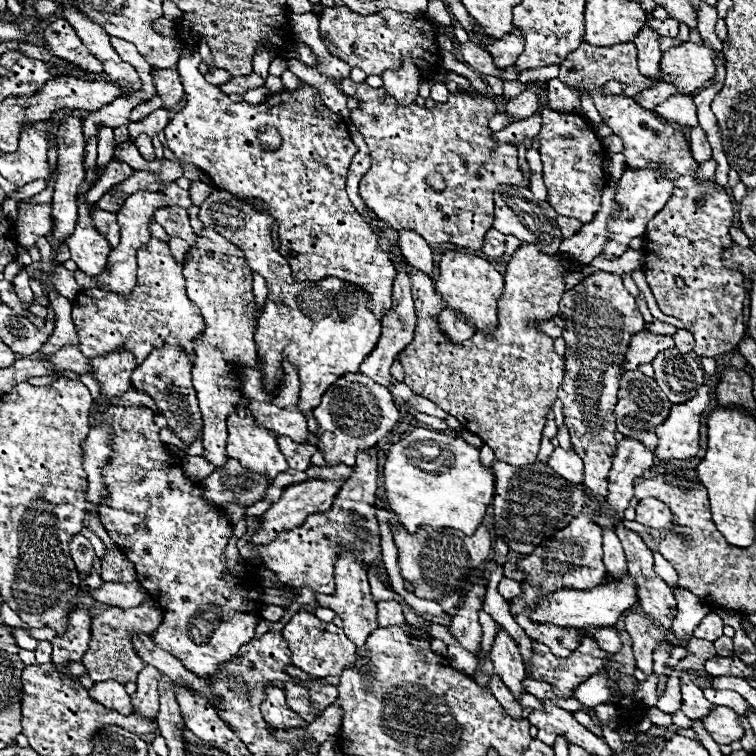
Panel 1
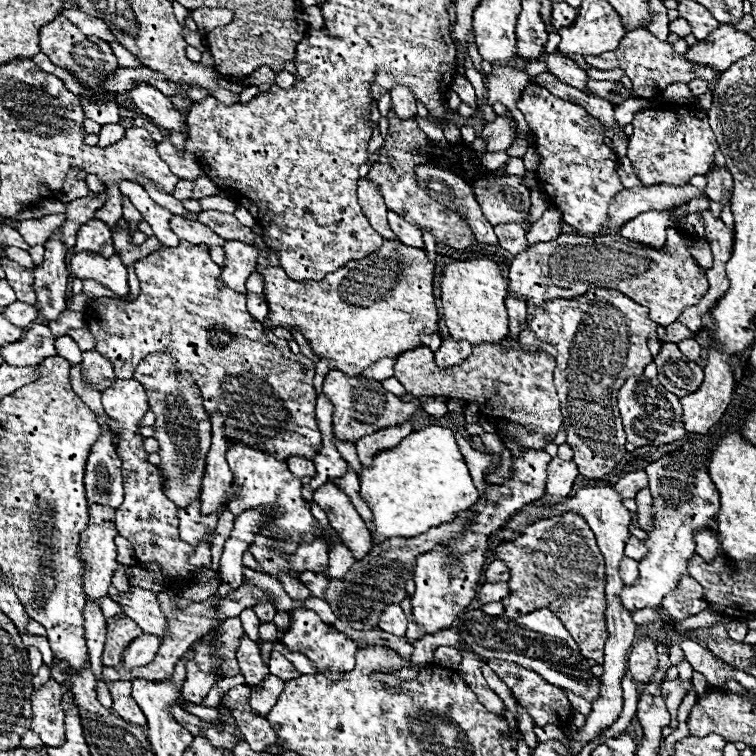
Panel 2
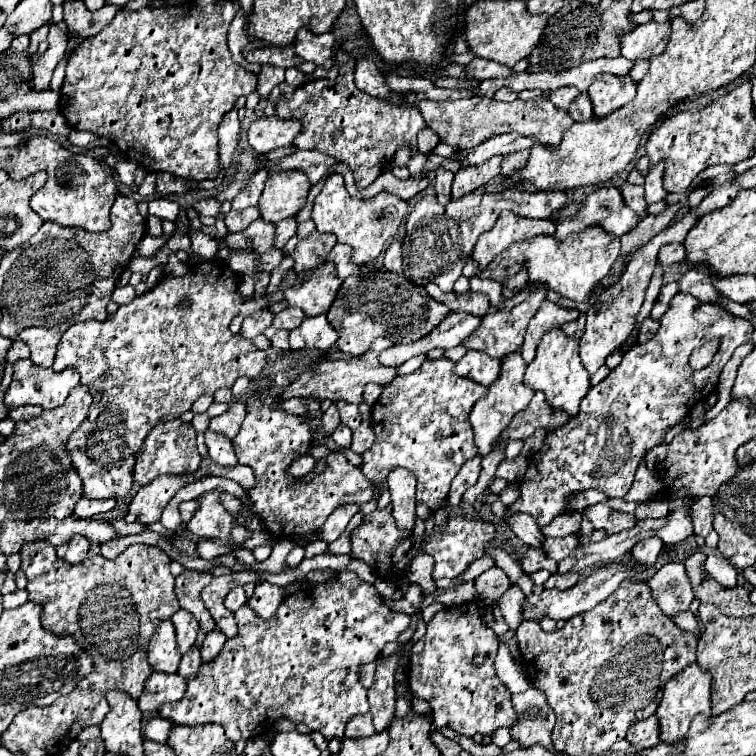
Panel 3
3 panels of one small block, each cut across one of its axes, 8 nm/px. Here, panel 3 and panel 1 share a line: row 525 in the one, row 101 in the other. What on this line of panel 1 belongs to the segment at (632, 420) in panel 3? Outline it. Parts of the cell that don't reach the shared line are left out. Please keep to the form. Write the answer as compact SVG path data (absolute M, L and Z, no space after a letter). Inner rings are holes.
M510 80L504 82L504 96L514 98L524 92L524 88L538 92L540 102L540 114L542 114L542 130L538 134L540 138L540 154L544 164L544 184L548 188L548 202L550 206L568 218L582 220L582 224L588 224L594 214L600 210L600 194L606 186L606 176L602 170L602 162L606 156L604 146L596 138L596 132L586 124L586 120L578 114L564 114L554 112L548 102L546 88L538 86L536 82L518 82Z

